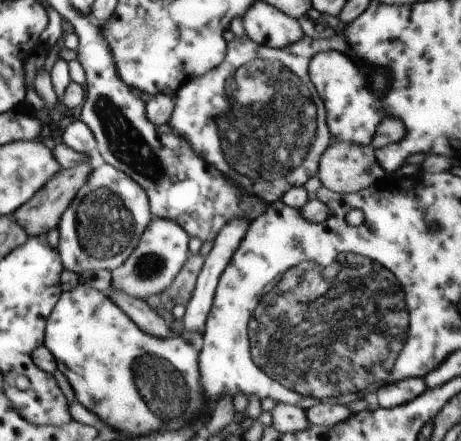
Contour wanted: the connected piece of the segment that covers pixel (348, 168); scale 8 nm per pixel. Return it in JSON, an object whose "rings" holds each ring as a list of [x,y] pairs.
{"rings":[[[336,141],[332,142],[331,146],[326,148],[322,154],[317,176],[322,181],[322,185],[334,193],[356,193],[381,180],[385,176],[385,172],[376,161],[375,149],[371,145],[363,146]]]}

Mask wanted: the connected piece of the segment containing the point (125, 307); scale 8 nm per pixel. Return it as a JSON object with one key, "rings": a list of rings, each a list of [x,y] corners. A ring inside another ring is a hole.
{"rings":[[[108,286],[106,294],[116,303],[142,331],[154,335],[155,338],[164,339],[172,335],[168,322],[165,322],[146,301],[126,295]]]}

